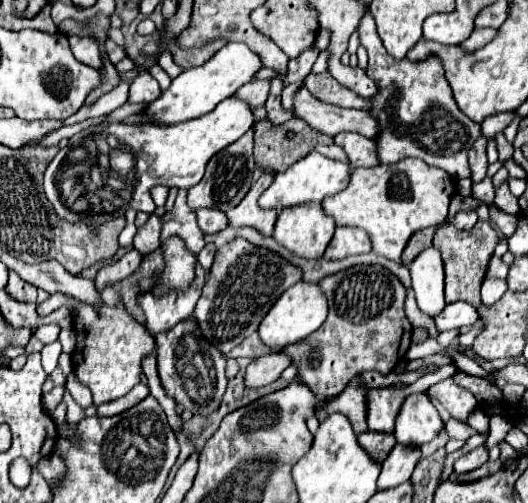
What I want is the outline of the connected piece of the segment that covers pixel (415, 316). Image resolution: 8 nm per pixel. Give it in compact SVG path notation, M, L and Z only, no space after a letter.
M407 290L405 312L407 312L407 318L409 318L409 322L413 324L413 328L427 328L431 338L437 338L437 336L439 336L439 330L435 328L433 318L429 318L429 316L425 316L425 314L419 312L419 308L417 308L417 304L415 304L415 294L413 294L413 290Z

